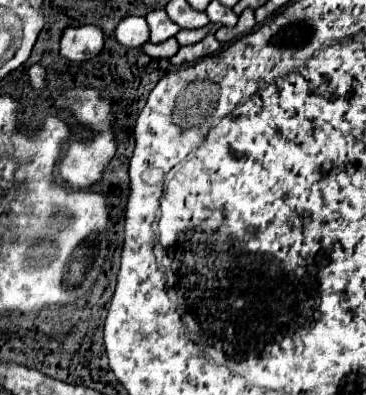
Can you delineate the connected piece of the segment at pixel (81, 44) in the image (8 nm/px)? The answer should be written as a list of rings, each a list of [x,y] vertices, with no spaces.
[[[99,26],[67,28],[61,38],[61,56],[67,60],[89,60],[103,50],[103,30]]]

